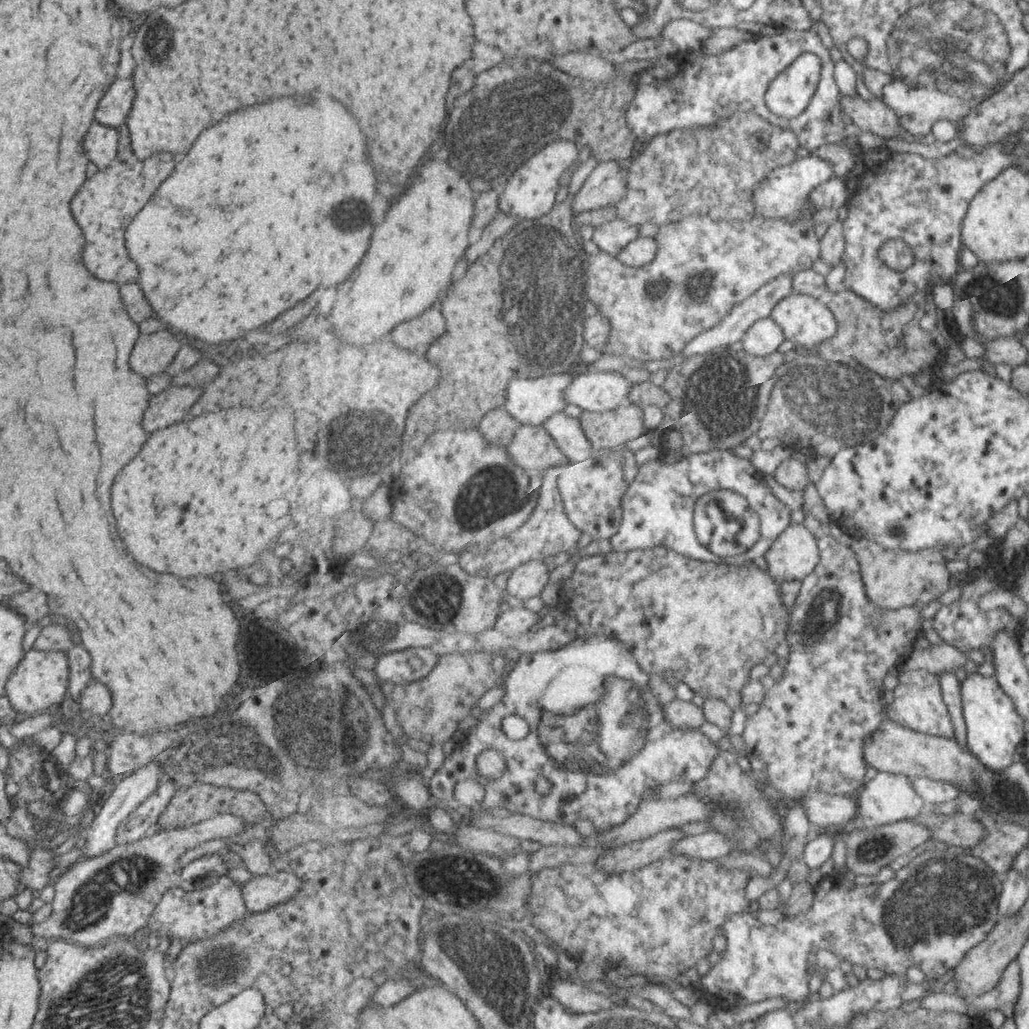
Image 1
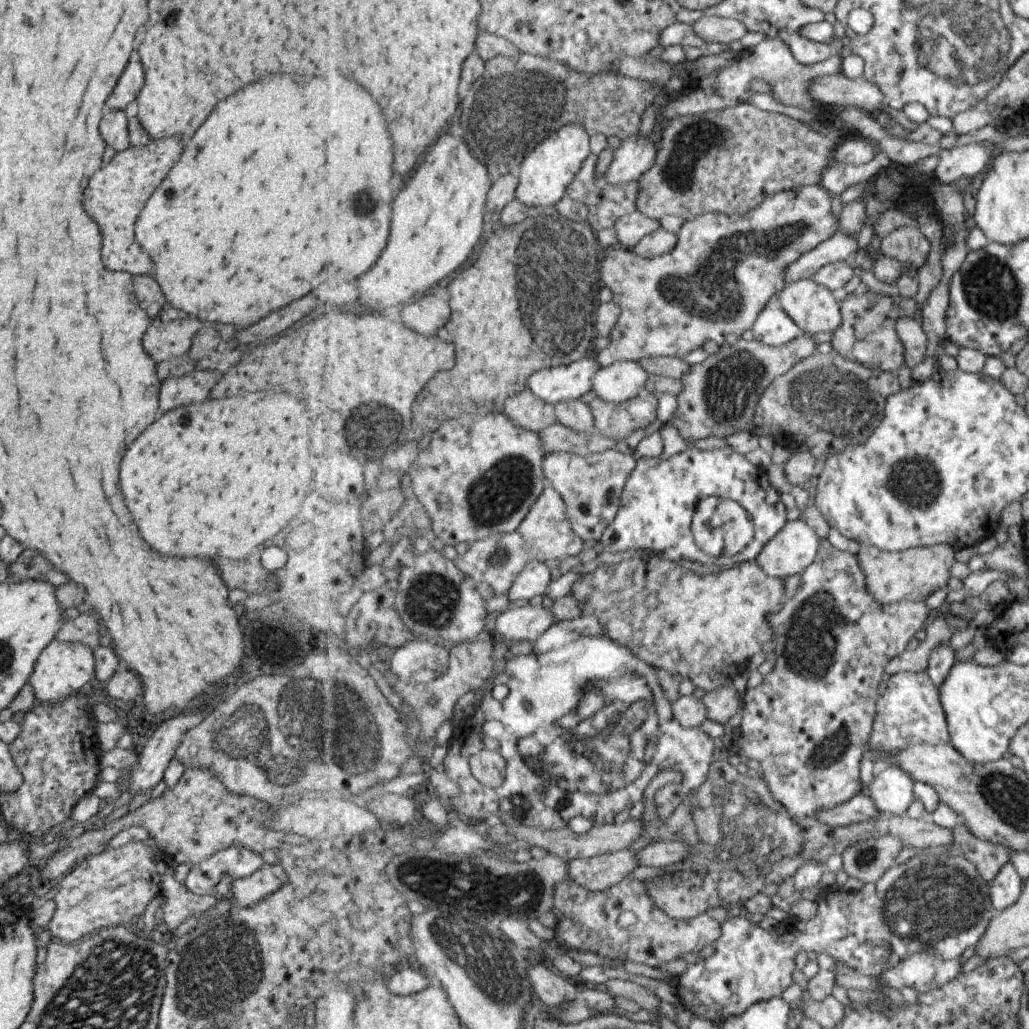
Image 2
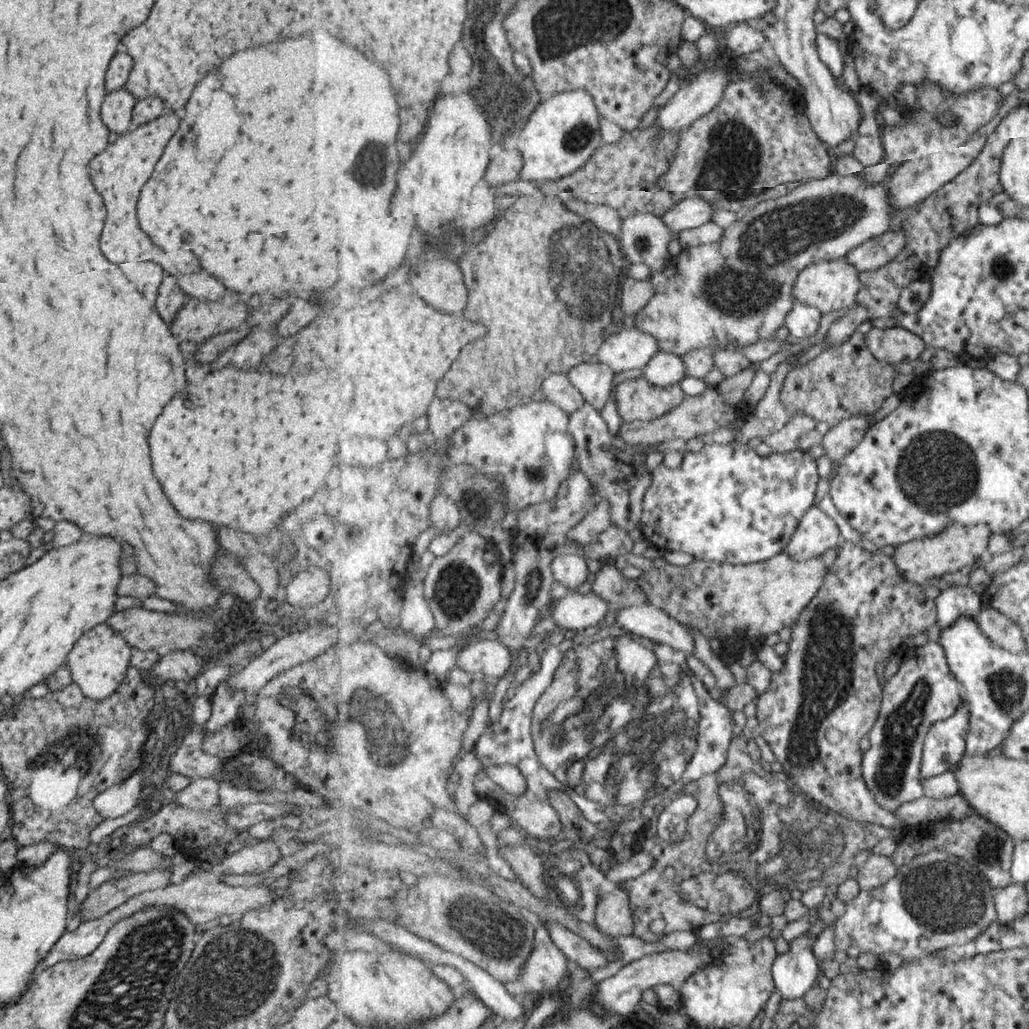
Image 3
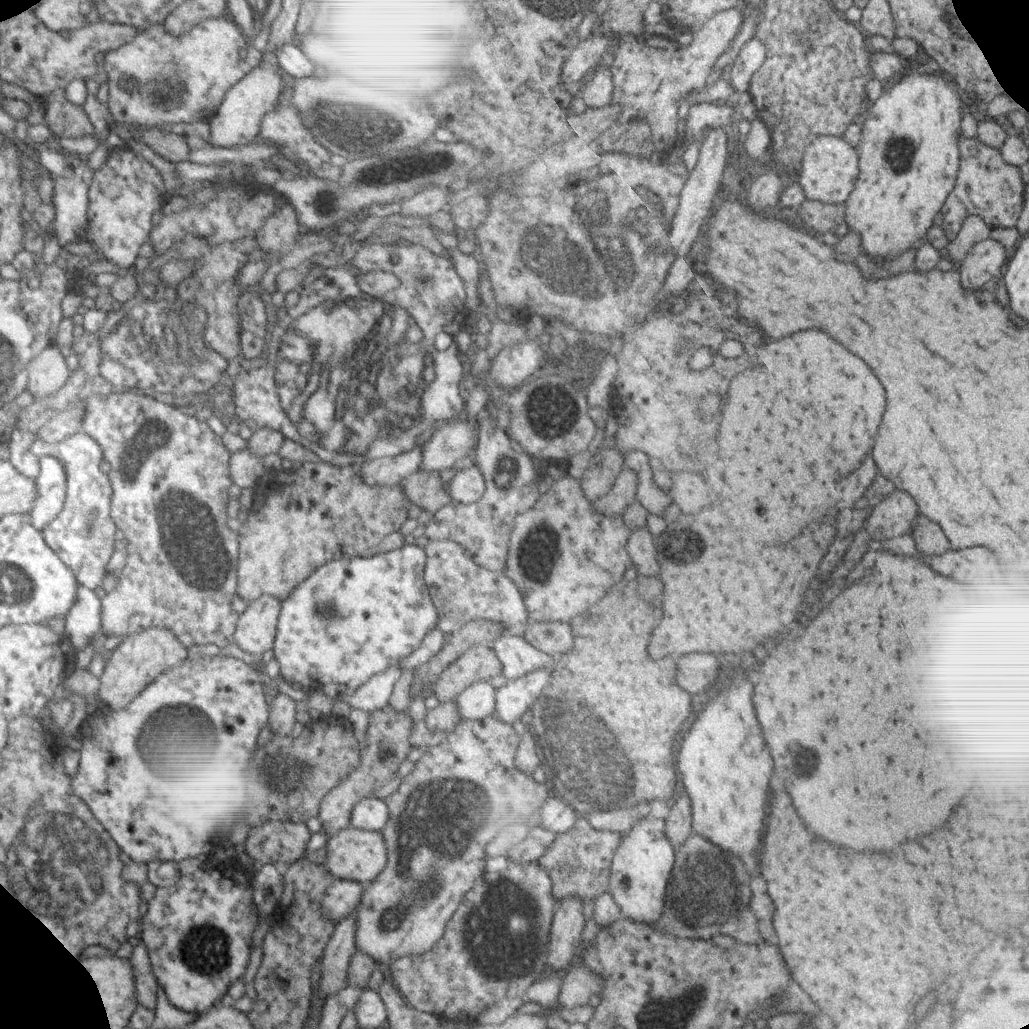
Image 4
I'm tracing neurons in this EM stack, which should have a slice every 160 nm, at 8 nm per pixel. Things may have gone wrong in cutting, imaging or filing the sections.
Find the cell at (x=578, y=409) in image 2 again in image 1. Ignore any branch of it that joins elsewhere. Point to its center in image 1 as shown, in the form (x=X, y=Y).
(x=568, y=432)

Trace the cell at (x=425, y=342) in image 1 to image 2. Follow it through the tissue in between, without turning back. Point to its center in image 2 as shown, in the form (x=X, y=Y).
(x=424, y=316)

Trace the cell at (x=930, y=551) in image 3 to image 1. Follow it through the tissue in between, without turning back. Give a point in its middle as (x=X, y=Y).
(x=895, y=580)

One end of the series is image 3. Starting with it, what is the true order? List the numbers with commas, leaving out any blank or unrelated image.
3, 4, 2, 1

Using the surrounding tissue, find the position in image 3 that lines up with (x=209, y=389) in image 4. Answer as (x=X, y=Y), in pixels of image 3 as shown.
(x=743, y=774)

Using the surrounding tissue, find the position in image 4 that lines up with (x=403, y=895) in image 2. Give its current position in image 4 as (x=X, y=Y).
(x=446, y=134)

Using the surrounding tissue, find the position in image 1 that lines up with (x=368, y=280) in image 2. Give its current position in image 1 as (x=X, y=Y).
(x=361, y=284)

